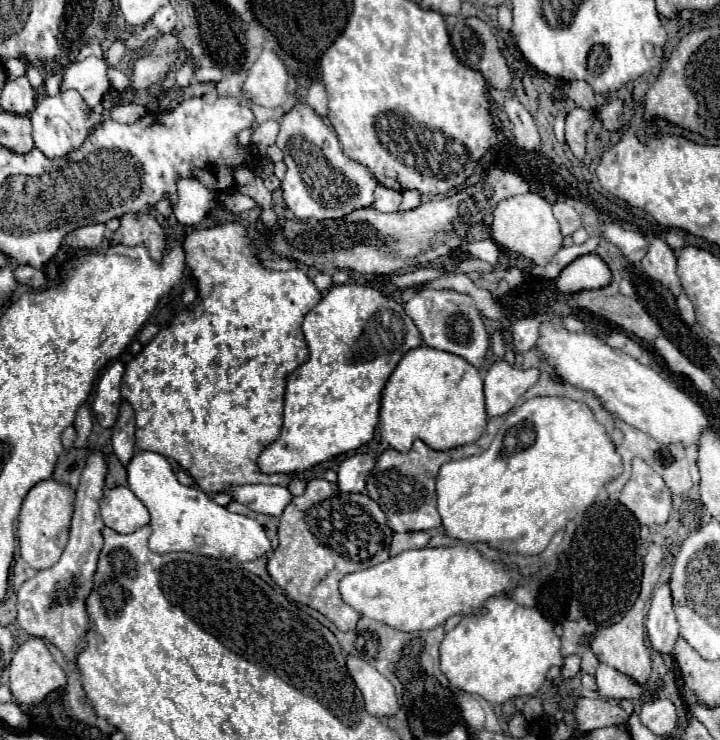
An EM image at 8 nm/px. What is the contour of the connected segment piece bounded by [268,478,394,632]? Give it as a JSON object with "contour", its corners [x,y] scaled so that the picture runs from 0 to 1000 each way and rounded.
{"contour":[[[436,646],[428,651],[425,665],[414,673],[408,673],[394,695],[389,697],[386,711],[386,730],[389,738],[381,743],[381,749],[372,757],[372,773],[381,781],[381,786],[408,811],[417,816],[425,816],[444,830],[450,830],[467,849],[475,854],[492,851],[494,841],[500,838],[500,830],[483,819],[469,797],[472,784],[494,770],[514,768],[519,762],[533,759],[542,751],[542,732],[544,732],[544,714],[536,708],[536,695],[531,686],[511,673],[511,668],[478,668],[469,662],[464,651]]]}

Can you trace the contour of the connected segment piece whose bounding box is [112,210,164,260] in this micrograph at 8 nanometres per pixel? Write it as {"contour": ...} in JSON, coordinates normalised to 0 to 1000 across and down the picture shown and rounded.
{"contour":[[[208,284],[200,289],[178,286],[167,295],[167,300],[169,303],[156,322],[158,327],[172,327],[175,332],[200,330],[208,338],[208,346],[214,351],[222,351],[228,338],[228,311]]]}

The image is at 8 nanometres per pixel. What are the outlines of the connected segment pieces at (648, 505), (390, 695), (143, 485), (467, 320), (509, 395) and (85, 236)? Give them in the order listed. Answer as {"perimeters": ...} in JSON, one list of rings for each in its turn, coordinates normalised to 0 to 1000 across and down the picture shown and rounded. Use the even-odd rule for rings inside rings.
{"perimeters":[[[[894,622],[878,624],[878,646],[861,668],[861,678],[883,697],[892,711],[922,708],[933,689],[931,662]]],[[[492,884],[481,886],[481,900],[492,924],[506,941],[508,959],[517,968],[544,968],[553,959],[547,927],[519,900],[506,895],[503,889],[494,889]]],[[[192,608],[175,635],[178,659],[200,678],[211,697],[211,724],[206,732],[211,746],[267,746],[289,754],[331,754],[331,759],[347,759],[378,743],[367,714],[356,703],[317,692],[272,657],[250,654],[231,616],[211,608]]],[[[583,389],[572,405],[567,405],[561,411],[564,424],[575,432],[575,438],[581,441],[586,459],[606,470],[606,473],[617,473],[617,476],[628,476],[636,478],[642,484],[647,484],[656,495],[667,497],[681,465],[681,454],[672,443],[672,435],[667,430],[667,422],[658,411],[658,405],[650,397],[639,397],[633,392],[597,392],[597,389]]],[[[689,486],[672,505],[672,535],[678,562],[703,559],[719,538],[736,527],[750,511],[747,497],[719,497],[706,486]]],[[[122,303],[122,305],[111,305],[106,311],[100,311],[92,322],[89,330],[100,332],[100,335],[139,335],[142,322],[144,322],[144,303]]]]}

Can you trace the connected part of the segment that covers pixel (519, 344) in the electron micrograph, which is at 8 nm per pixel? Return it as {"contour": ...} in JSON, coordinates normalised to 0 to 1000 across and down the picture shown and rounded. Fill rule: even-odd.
{"contour":[[[744,430],[717,432],[714,441],[711,441],[711,451],[714,451],[717,473],[728,478],[739,468],[744,468],[744,462],[750,457],[750,432],[744,432]]]}

